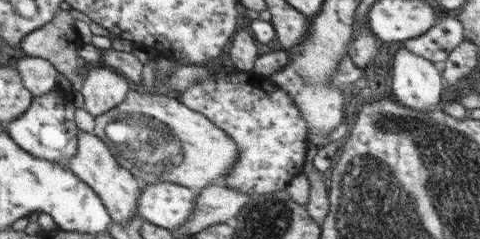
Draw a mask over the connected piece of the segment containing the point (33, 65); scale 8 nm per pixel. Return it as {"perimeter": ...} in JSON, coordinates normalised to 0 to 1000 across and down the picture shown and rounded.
{"perimeter":[[[50,238],[35,264],[35,297],[48,322],[50,364],[81,410],[119,368],[119,293],[94,247]]]}

